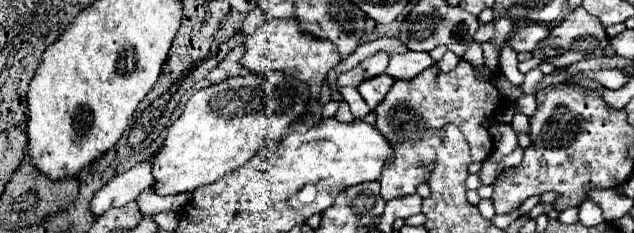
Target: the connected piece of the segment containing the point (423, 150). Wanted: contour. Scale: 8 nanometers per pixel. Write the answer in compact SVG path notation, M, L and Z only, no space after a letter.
M465 60L457 64L451 72L441 72L437 64L425 68L413 80L395 80L391 92L385 96L381 106L377 106L377 122L375 126L393 142L393 150L397 150L397 158L389 158L391 164L383 166L379 184L381 196L385 200L401 198L407 194L415 194L417 184L427 182L433 162L437 160L437 146L443 142L445 124L457 124L471 146L473 162L483 162L493 148L493 138L485 130L483 122L505 104L503 94L497 88L499 70L491 72L489 78L479 78L473 66Z

